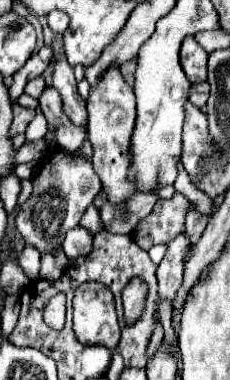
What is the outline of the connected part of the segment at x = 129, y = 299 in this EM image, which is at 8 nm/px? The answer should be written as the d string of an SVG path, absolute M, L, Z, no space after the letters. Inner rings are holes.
M133 278L125 290L123 290L123 308L125 308L125 322L133 324L141 310L143 310L143 302L147 296L147 284L140 278Z

